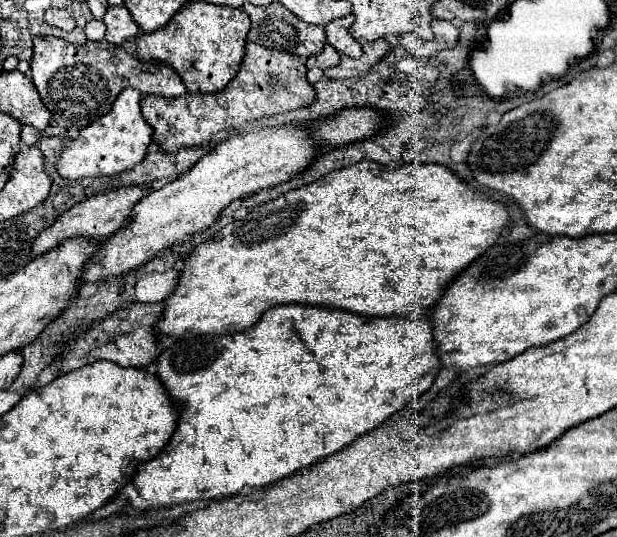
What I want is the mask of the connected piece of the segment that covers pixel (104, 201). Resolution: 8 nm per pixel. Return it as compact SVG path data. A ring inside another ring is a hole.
M133 185L133 187L123 187L123 189L111 189L111 191L97 193L89 199L77 203L75 207L65 211L59 217L59 221L55 221L51 227L41 231L41 235L37 237L37 241L33 245L33 257L41 255L45 251L51 251L53 247L57 247L61 241L65 241L69 237L93 237L95 241L103 241L105 237L111 237L127 221L135 203L141 201L149 193L149 189L151 189L151 185Z

